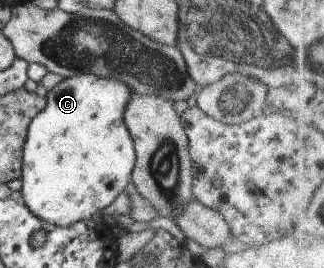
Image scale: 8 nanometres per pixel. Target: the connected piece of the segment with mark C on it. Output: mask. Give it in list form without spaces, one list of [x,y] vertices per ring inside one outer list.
[[[90,73],[64,77],[47,92],[42,111],[28,123],[19,175],[18,193],[26,209],[37,219],[50,225],[68,227],[76,221],[97,216],[124,191],[135,162],[133,141],[122,117],[130,96],[124,83]]]

